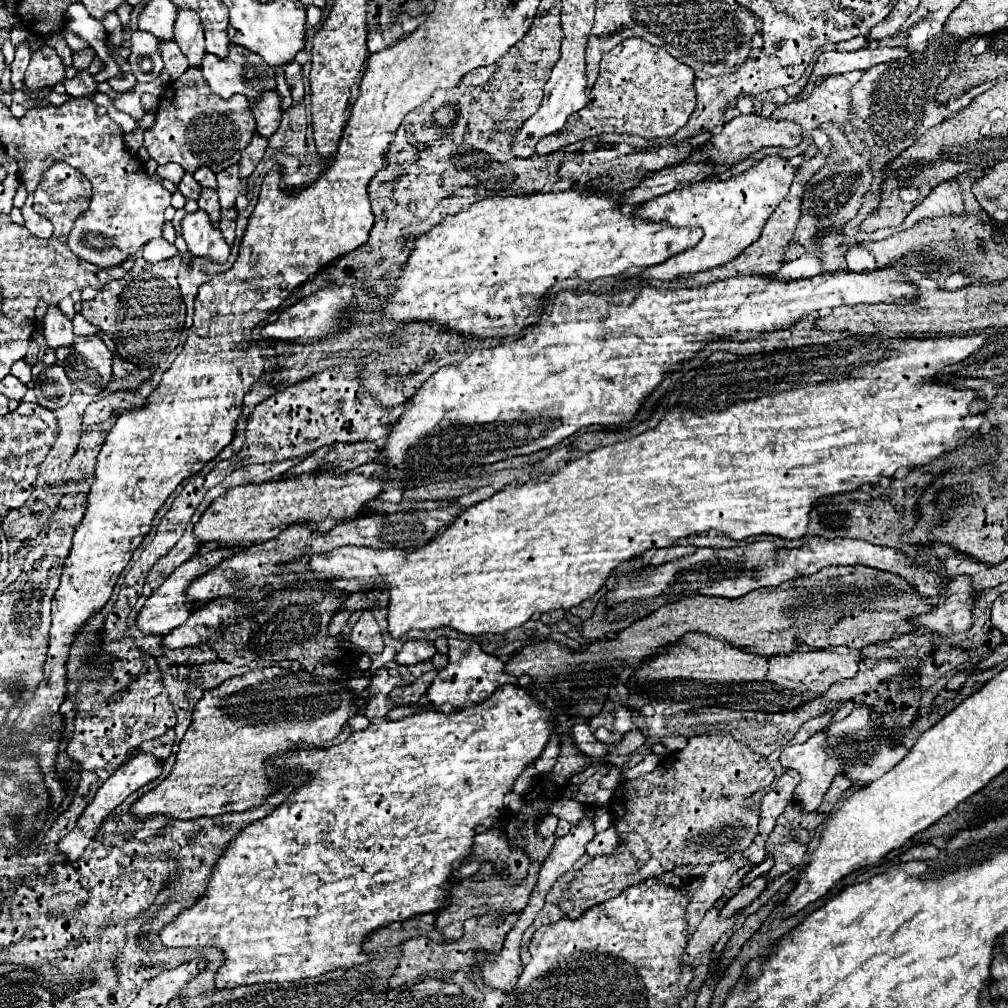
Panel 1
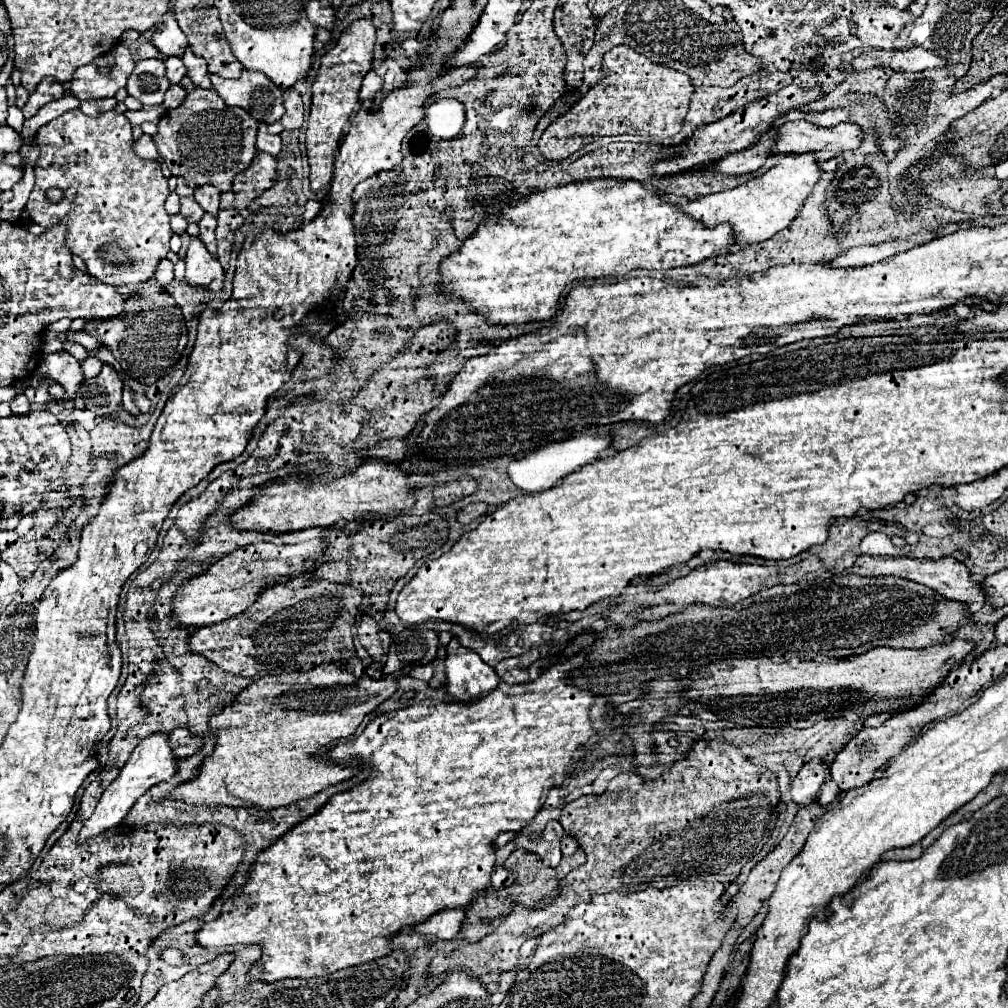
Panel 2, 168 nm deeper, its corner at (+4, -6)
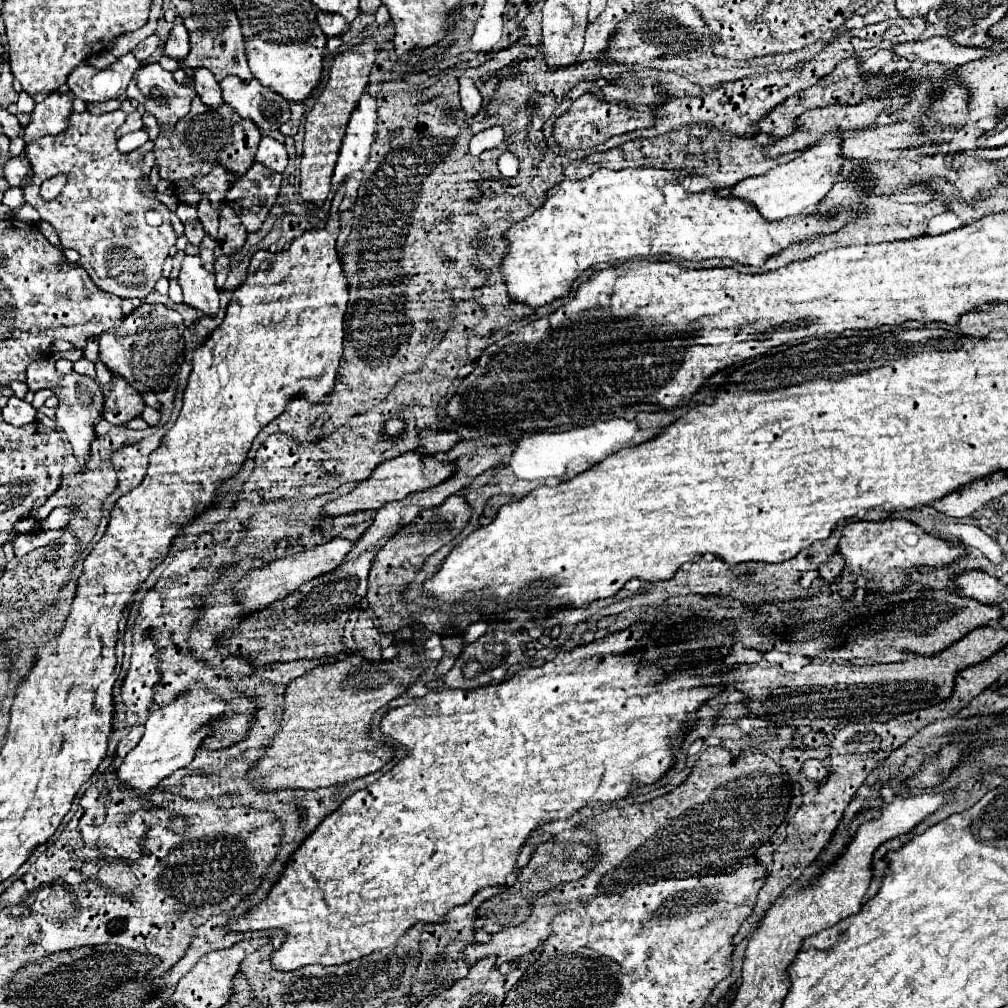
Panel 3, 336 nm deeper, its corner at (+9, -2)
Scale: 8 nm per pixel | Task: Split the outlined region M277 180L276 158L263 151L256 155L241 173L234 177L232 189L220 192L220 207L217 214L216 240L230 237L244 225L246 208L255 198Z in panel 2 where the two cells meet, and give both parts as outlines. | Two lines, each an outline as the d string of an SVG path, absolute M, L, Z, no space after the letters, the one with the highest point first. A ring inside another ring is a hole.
M256 150L251 163L234 177L232 183L232 190L235 193L234 206L237 212L245 213L250 203L263 191L274 186L276 180L276 158Z
M232 189L220 192L220 207L217 214L216 240L230 237L240 226L244 225L245 215L237 212L234 206L235 193Z

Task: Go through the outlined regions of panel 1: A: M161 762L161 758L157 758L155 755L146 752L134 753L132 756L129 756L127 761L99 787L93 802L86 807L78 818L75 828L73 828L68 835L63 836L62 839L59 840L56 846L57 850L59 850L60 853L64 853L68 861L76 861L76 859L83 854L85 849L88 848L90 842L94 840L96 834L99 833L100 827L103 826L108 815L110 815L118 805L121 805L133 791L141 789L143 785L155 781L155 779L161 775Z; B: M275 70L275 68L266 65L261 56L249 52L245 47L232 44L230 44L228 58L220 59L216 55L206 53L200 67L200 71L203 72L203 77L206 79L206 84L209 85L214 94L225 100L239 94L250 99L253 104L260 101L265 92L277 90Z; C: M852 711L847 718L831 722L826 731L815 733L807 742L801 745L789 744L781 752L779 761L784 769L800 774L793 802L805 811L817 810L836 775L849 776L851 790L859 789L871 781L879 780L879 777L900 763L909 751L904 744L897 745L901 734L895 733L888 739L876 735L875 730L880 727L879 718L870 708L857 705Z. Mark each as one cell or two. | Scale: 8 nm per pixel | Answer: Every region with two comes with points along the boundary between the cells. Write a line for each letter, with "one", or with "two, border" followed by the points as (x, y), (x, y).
A: one
B: one
C: one

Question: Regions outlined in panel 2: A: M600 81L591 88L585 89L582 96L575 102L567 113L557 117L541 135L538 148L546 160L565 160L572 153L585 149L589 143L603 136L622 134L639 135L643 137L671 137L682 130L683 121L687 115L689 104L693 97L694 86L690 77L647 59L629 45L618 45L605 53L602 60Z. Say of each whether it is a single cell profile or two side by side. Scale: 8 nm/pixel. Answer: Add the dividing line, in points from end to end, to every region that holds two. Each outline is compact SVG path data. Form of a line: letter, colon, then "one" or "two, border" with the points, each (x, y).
A: one

